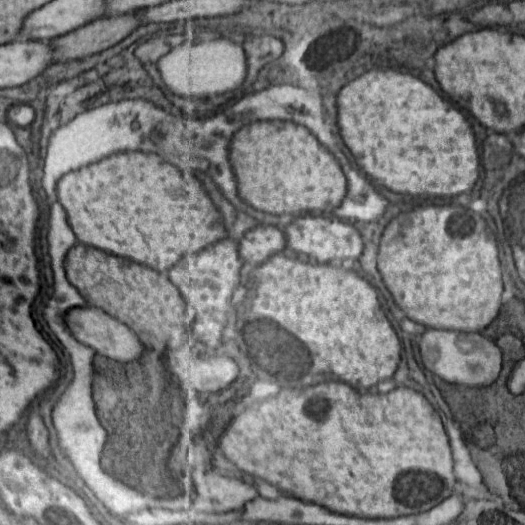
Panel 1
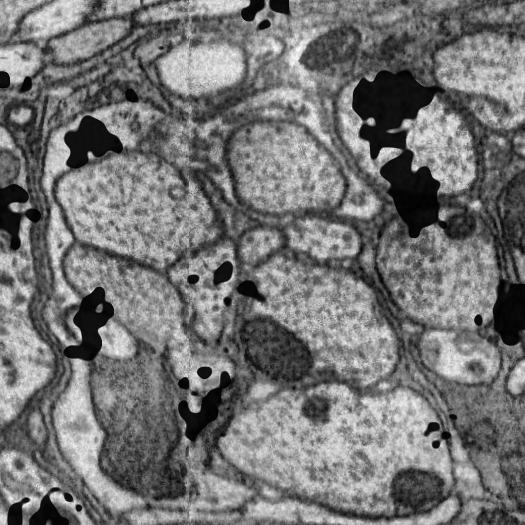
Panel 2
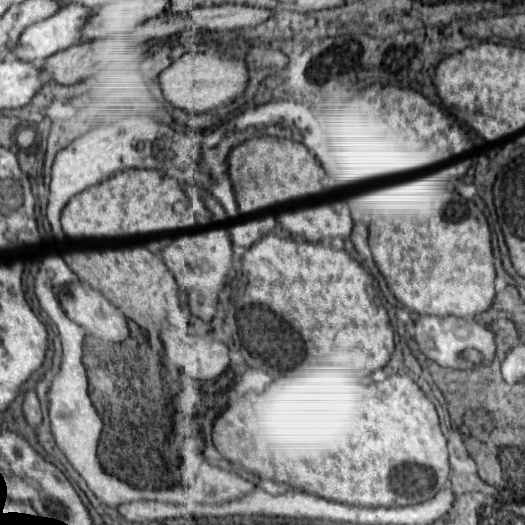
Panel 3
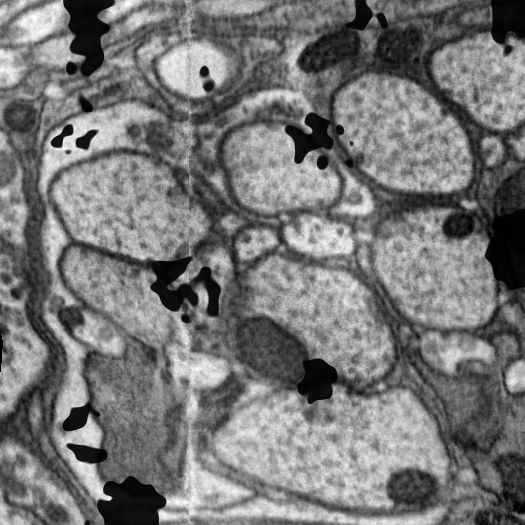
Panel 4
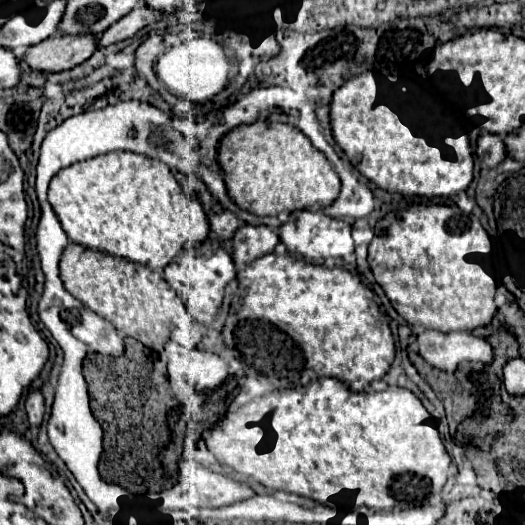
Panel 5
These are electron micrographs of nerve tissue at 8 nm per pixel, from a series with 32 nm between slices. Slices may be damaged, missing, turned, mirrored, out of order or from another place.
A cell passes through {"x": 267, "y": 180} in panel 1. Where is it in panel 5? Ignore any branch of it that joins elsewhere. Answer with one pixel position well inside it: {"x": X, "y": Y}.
{"x": 268, "y": 168}

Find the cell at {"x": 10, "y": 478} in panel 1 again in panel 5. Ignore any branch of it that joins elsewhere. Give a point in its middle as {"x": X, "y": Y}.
{"x": 46, "y": 493}

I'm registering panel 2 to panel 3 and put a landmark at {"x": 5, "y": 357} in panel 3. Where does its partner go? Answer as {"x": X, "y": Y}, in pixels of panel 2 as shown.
{"x": 10, "y": 374}

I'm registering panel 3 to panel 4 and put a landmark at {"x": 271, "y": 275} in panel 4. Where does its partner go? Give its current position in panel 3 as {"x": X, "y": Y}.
{"x": 266, "y": 258}

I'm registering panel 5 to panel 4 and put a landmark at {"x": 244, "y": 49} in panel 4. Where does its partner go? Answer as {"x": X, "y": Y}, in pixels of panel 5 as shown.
{"x": 244, "y": 49}

